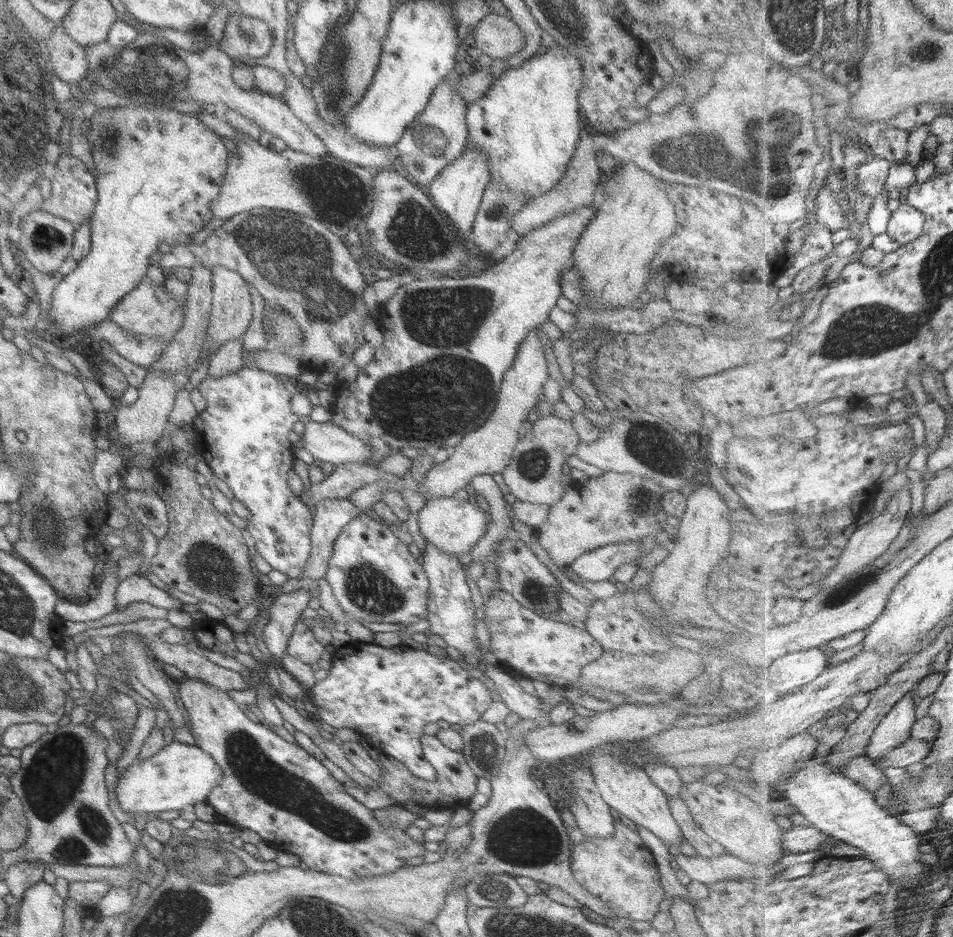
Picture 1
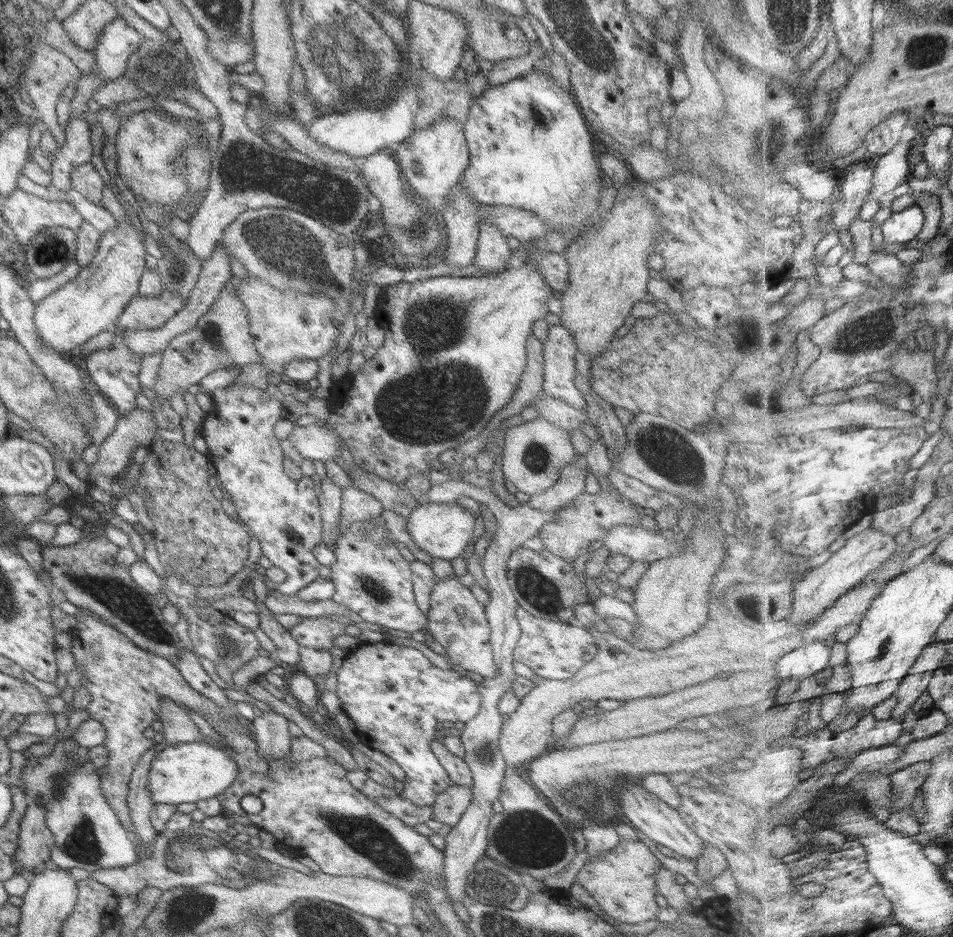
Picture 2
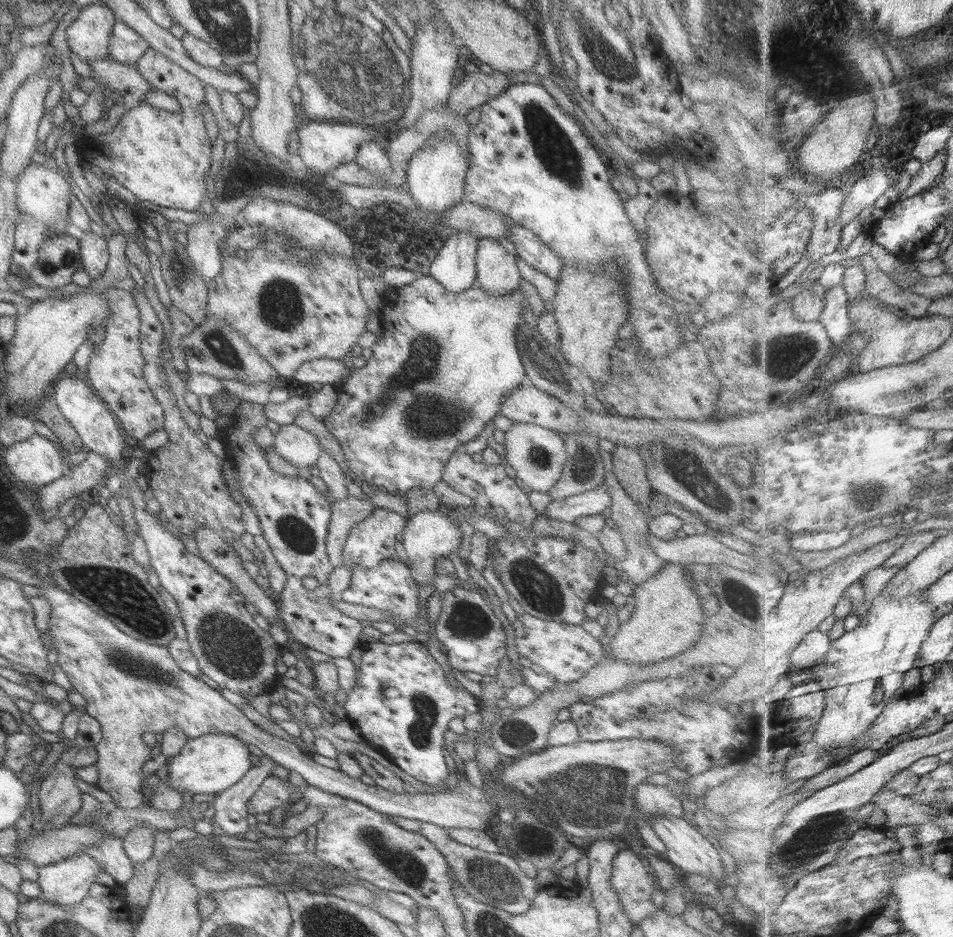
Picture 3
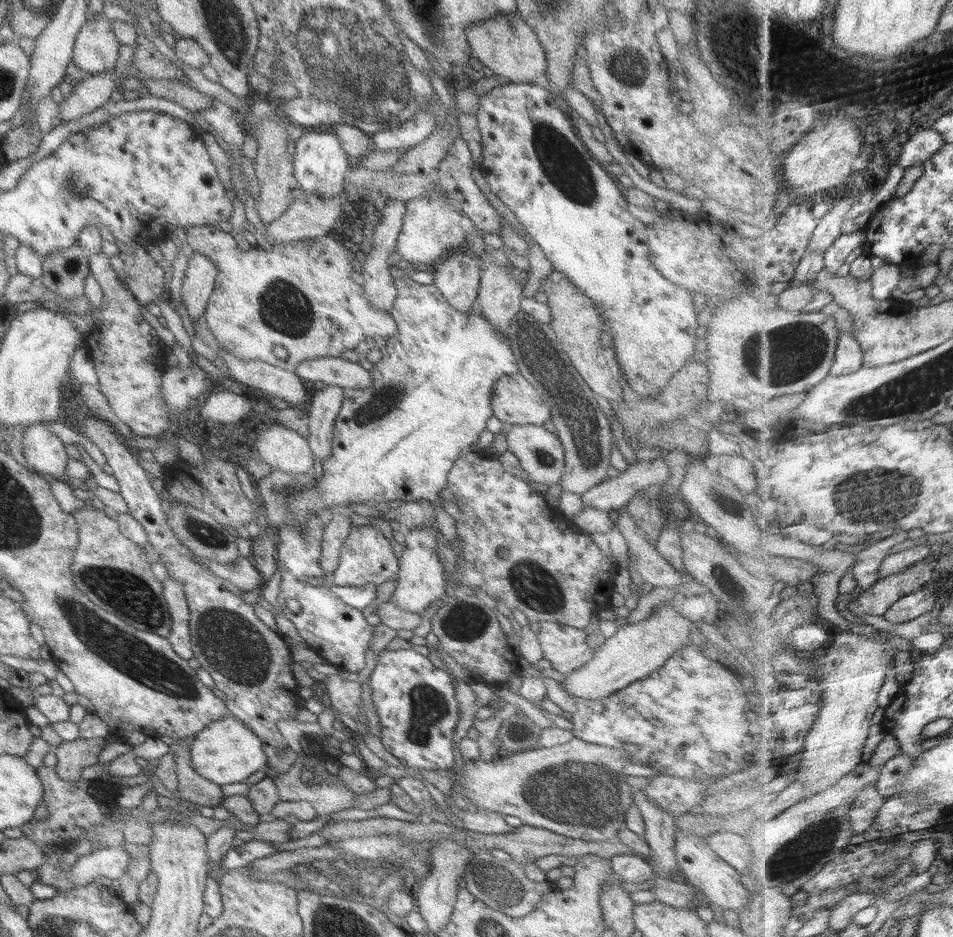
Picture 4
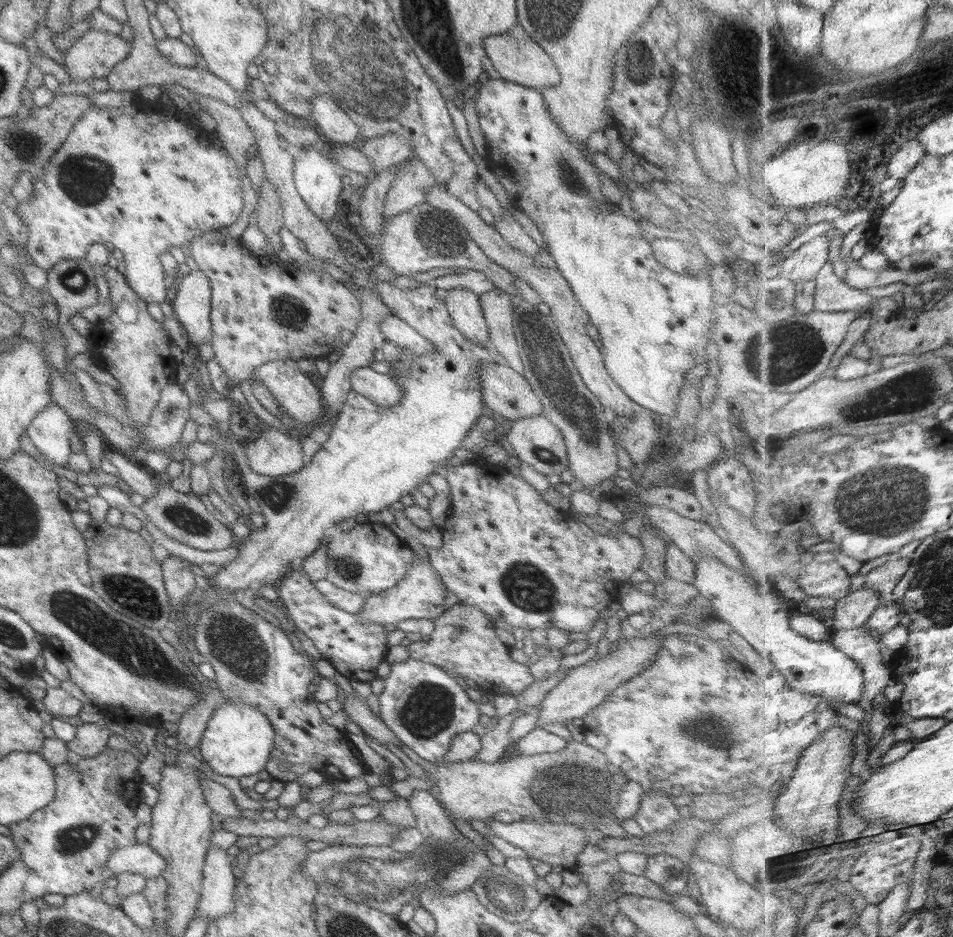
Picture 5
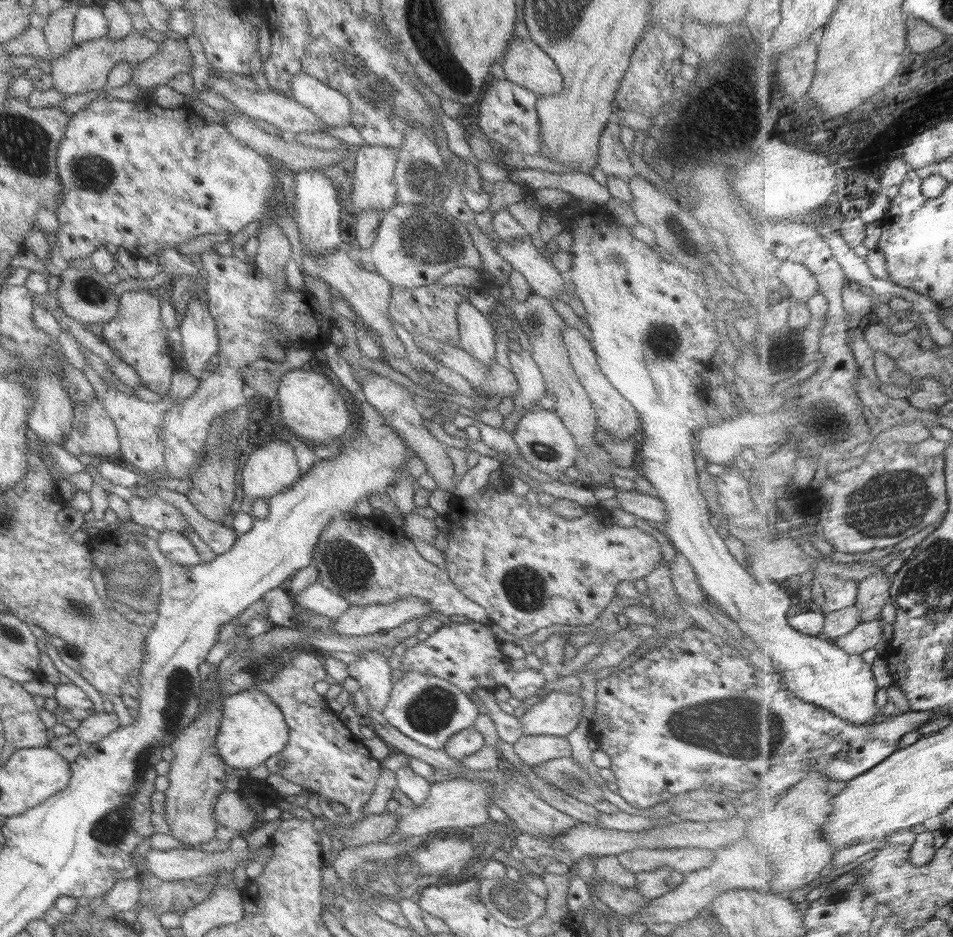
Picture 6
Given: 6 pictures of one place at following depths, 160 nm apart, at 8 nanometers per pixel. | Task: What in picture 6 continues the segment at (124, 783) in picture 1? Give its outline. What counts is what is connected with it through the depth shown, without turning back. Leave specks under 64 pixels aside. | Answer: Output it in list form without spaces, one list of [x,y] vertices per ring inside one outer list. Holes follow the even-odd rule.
[[[249,687],[224,697],[221,721],[214,740],[217,754],[230,768],[253,770],[264,760],[273,758],[288,741],[288,731],[281,712],[270,698],[257,687]]]

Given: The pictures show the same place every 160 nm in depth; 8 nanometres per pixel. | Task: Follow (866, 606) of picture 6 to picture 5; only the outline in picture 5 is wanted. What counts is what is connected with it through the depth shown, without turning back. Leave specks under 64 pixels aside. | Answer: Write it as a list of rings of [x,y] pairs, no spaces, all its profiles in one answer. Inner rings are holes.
[[[891,558],[887,563],[866,574],[862,588],[877,591],[883,597],[883,604],[889,605],[895,602],[893,597],[895,588],[905,577],[909,566],[911,566],[910,558]]]

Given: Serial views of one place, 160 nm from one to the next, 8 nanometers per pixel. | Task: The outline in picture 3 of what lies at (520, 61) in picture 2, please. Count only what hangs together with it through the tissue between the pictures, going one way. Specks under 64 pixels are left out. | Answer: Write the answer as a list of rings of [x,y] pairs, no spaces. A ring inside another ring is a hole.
[[[493,69],[493,75],[485,75],[476,70],[466,74],[461,82],[449,92],[447,107],[455,117],[464,117],[469,110],[480,109],[490,99],[499,95],[508,84],[508,76],[511,72],[497,72]]]

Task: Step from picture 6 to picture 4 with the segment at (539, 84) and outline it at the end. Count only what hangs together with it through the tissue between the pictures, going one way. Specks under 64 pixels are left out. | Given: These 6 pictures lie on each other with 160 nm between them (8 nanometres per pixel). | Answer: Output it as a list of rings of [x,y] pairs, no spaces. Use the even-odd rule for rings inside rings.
[[[517,14],[494,16],[480,20],[480,24],[470,26],[464,35],[470,48],[471,56],[487,66],[496,76],[501,76],[509,83],[540,83],[546,74],[546,56],[533,31]]]

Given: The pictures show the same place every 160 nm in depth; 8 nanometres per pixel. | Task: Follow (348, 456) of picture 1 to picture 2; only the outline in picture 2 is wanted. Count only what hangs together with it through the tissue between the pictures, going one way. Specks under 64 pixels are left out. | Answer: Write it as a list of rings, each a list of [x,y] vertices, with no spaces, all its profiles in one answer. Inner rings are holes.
[[[294,424],[291,433],[286,438],[297,454],[305,460],[333,460],[339,454],[339,440],[335,430],[324,429],[310,424],[300,426]]]

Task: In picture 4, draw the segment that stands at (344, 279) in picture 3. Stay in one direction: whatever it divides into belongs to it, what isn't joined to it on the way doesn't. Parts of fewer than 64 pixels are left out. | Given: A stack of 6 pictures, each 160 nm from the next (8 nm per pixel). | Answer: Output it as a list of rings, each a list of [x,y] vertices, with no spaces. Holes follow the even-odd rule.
[[[210,225],[187,228],[185,236],[191,251],[208,258],[216,270],[202,317],[218,346],[239,360],[257,360],[293,372],[301,361],[343,356],[361,339],[381,336],[386,340],[396,334],[391,315],[368,303],[361,287],[349,277],[349,272],[353,271],[349,256],[326,235],[309,239],[306,243],[301,240],[295,245],[260,245],[246,252],[238,248],[232,236]],[[273,346],[285,350],[283,360],[273,355]]]

